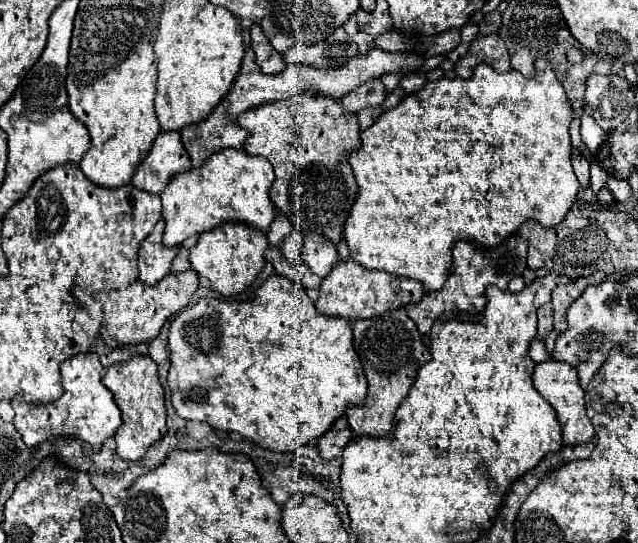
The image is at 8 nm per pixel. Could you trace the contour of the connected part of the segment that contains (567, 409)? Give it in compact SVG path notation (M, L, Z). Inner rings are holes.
M547 360L547 362L537 364L535 372L533 372L533 386L555 408L557 420L563 430L563 444L565 446L587 444L595 438L595 428L587 416L585 402L583 402L583 388L579 386L577 372L575 372L575 368L571 368L571 364L557 362L557 360Z

